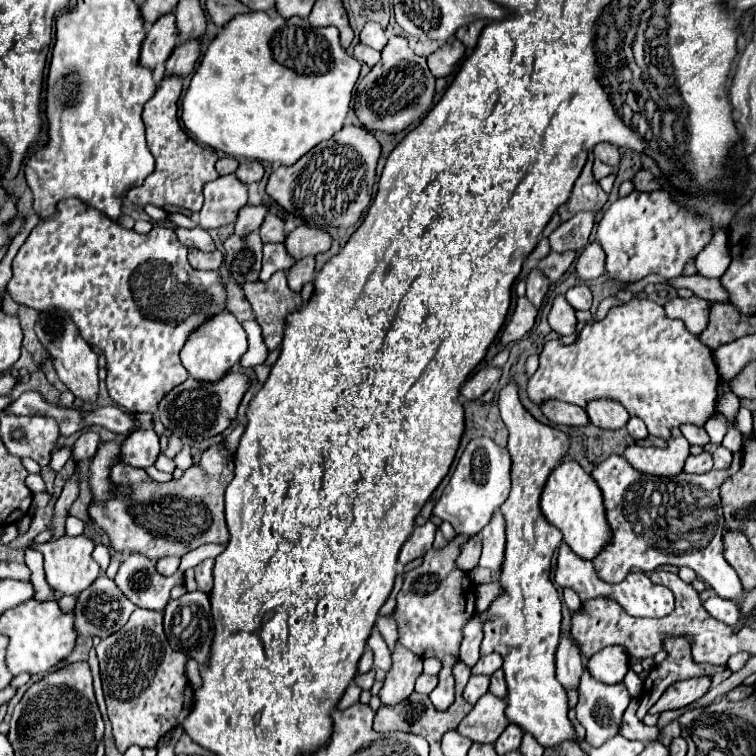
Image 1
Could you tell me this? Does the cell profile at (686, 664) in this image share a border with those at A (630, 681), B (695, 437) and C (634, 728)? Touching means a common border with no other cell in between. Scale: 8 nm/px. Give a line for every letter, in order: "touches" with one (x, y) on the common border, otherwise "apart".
A: touches (641, 690)
B: apart
C: touches (637, 709)

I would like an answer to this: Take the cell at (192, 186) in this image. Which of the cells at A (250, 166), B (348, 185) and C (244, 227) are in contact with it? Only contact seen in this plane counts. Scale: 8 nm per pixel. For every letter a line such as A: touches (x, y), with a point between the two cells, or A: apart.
A: apart
B: apart
C: apart

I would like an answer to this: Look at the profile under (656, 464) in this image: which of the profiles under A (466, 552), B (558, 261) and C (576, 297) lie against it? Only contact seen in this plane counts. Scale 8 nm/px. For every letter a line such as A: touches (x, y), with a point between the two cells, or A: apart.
A: apart
B: apart
C: apart

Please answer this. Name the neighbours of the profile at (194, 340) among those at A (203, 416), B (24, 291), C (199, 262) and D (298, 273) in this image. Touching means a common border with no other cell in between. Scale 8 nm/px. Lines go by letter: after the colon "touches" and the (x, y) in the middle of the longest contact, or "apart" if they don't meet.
A: touches (207, 380)
B: touches (187, 338)
C: apart
D: apart

